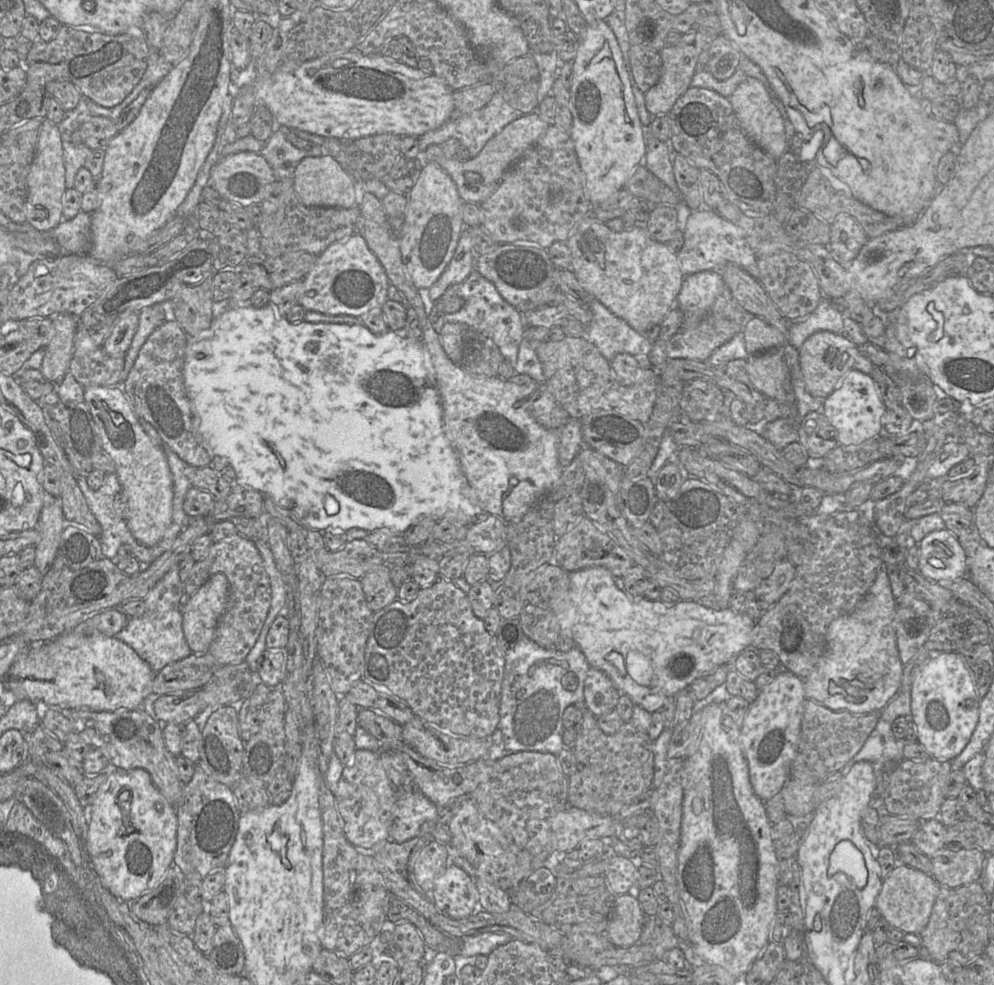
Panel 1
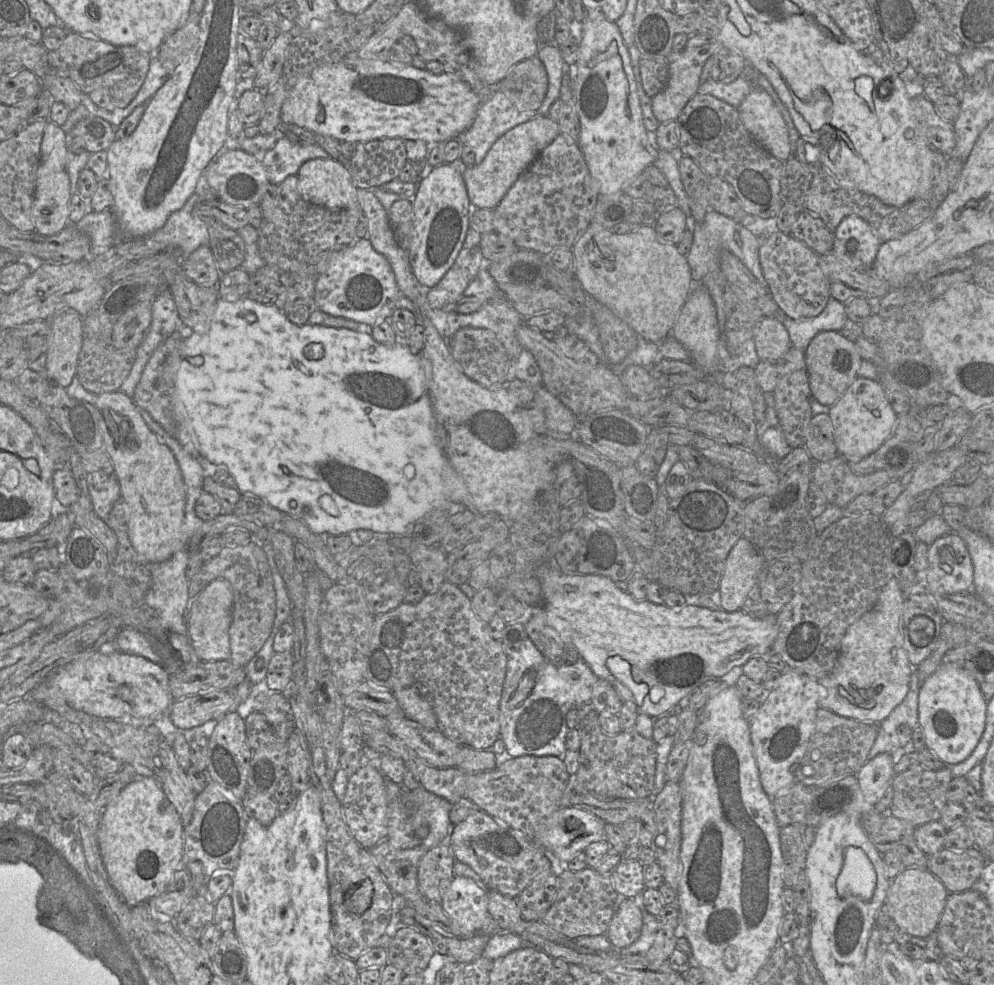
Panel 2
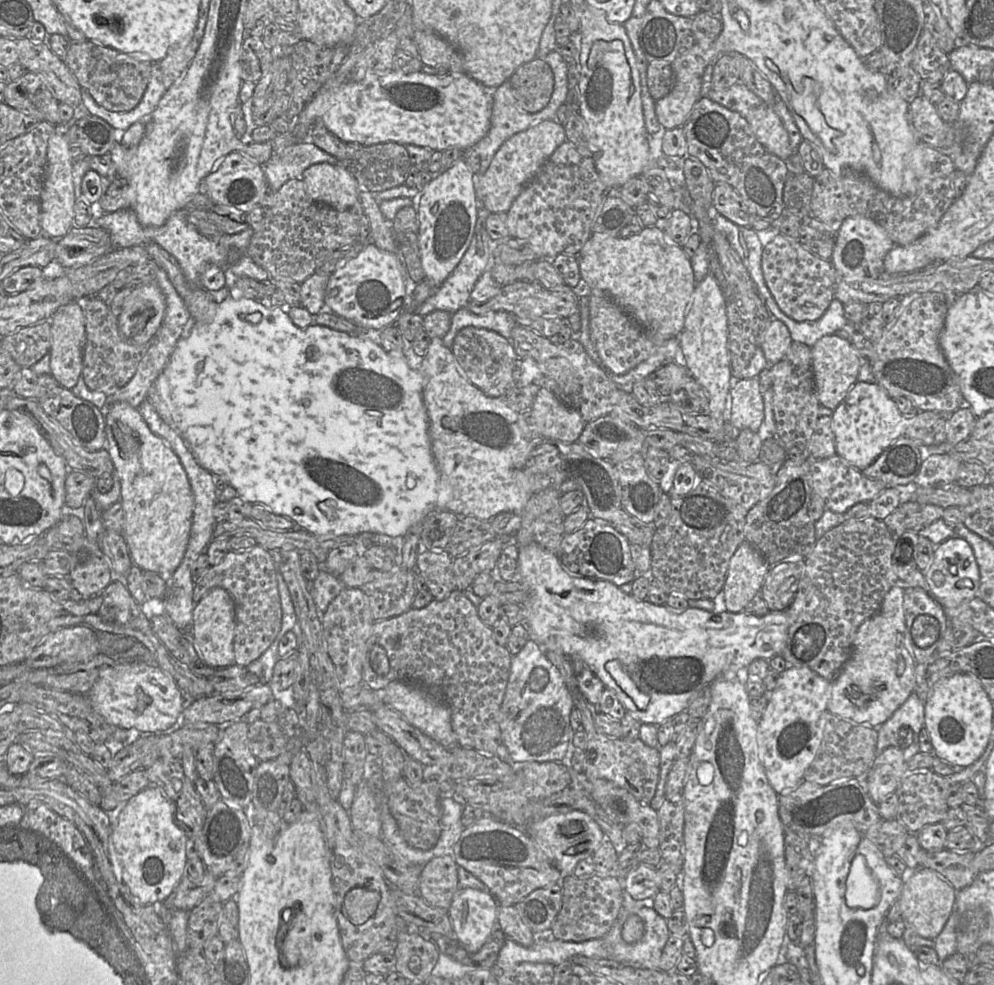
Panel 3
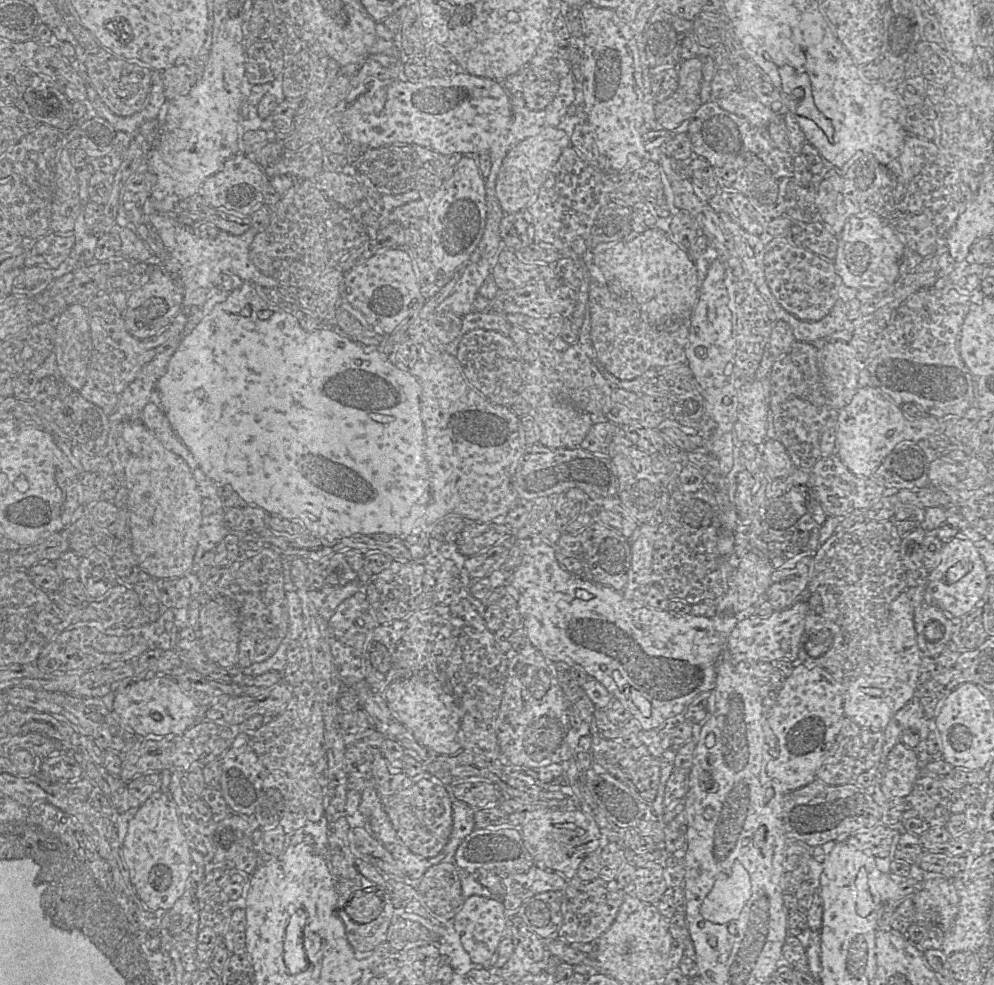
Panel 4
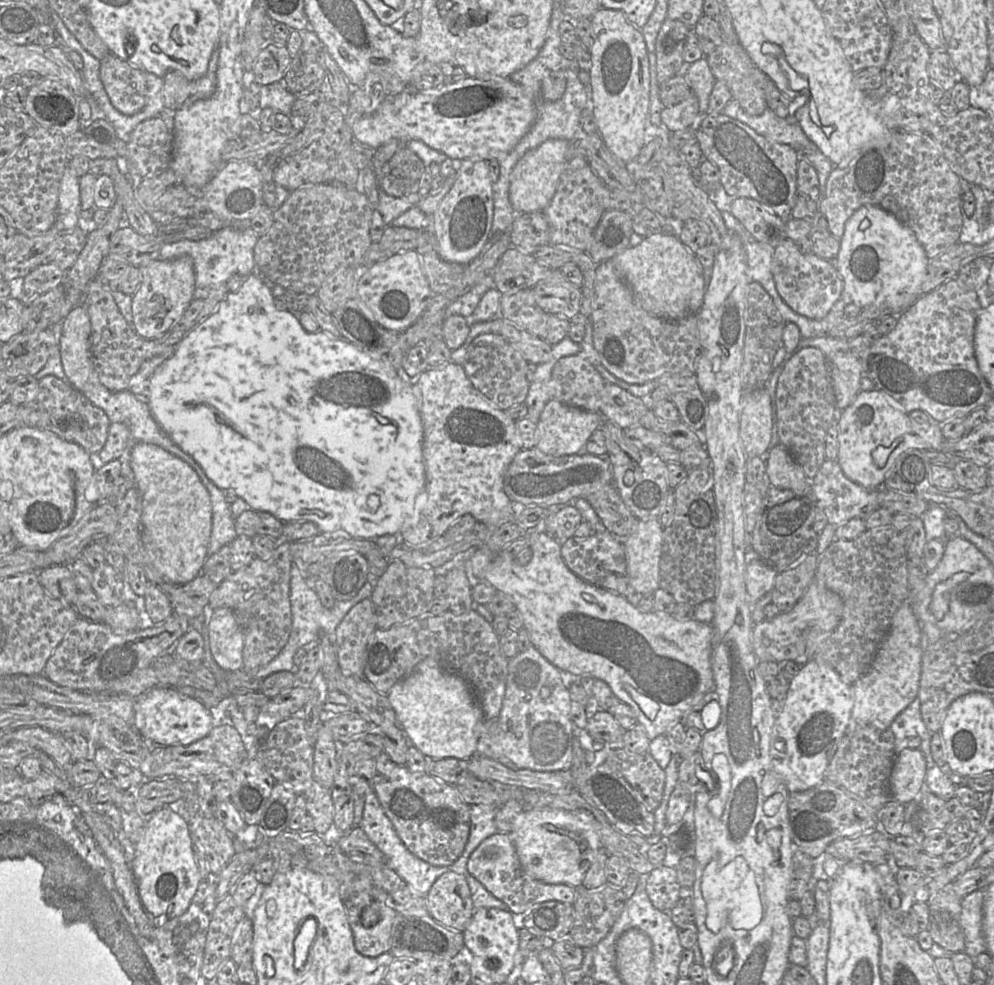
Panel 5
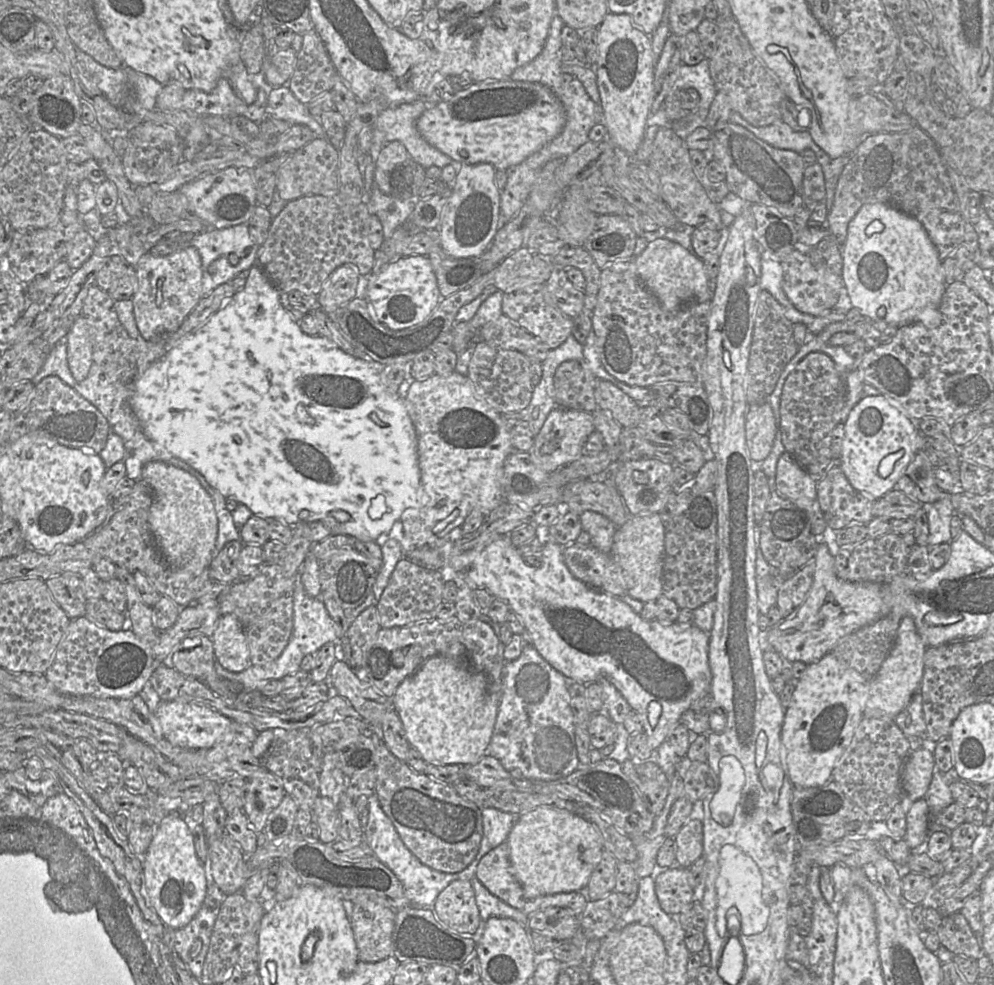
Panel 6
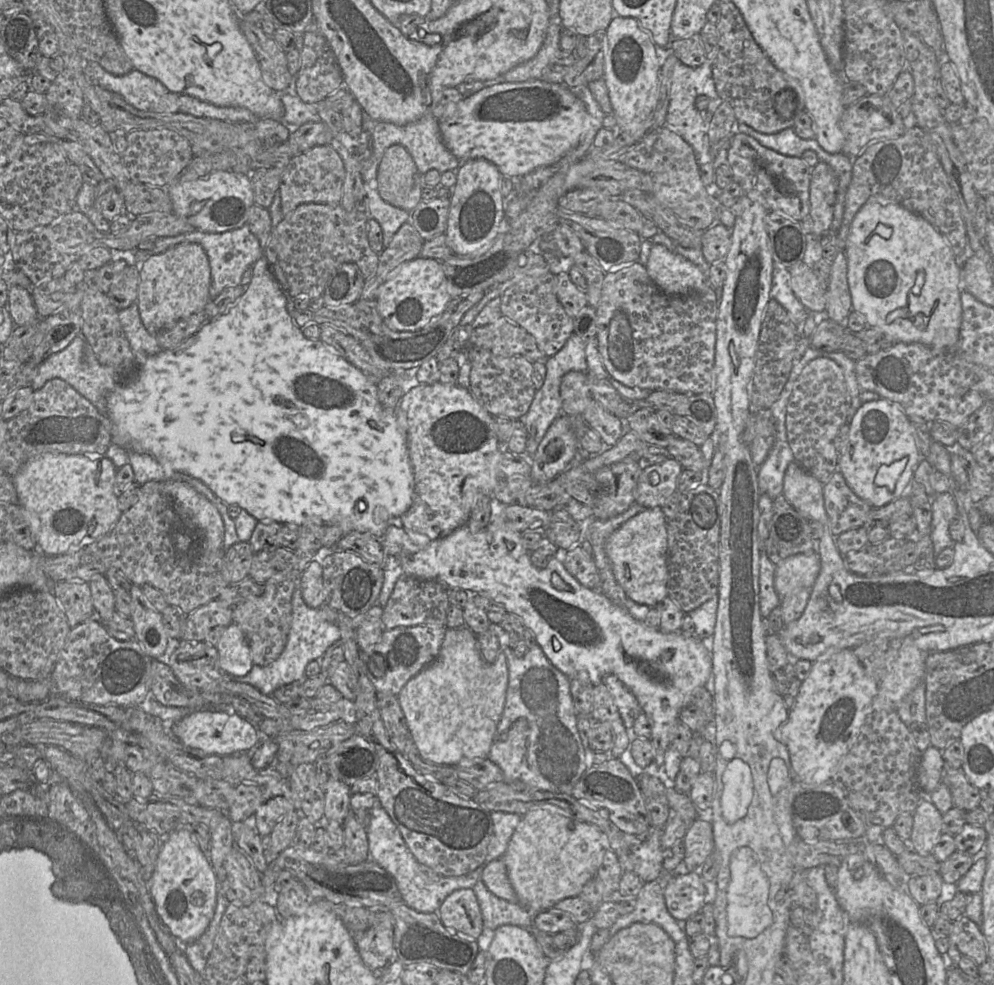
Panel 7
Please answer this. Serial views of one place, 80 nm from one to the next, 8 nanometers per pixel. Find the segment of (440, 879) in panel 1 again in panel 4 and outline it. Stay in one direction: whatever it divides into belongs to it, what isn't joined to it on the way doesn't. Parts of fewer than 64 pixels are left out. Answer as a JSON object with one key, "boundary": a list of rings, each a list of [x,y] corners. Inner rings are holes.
{"boundary":[[[471,895],[464,899],[462,907],[455,915],[452,923],[460,937],[463,948],[477,966],[491,967],[491,959],[506,933],[510,914],[513,913],[509,913],[503,903],[496,899],[479,895]]]}

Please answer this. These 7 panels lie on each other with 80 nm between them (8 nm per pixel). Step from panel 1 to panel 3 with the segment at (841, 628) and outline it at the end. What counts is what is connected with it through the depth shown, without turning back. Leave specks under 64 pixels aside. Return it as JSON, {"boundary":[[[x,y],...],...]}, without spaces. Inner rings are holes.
{"boundary":[[[896,585],[885,595],[880,610],[858,628],[850,658],[844,664],[837,678],[832,682],[827,709],[838,717],[852,723],[873,727],[877,730],[915,692],[916,662],[905,644],[905,615],[903,609],[904,591]]]}

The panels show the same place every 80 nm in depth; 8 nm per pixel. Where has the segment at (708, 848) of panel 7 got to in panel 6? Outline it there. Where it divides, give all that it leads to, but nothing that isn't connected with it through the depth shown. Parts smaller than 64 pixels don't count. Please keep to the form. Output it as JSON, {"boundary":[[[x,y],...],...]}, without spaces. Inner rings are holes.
{"boundary":[[[689,820],[674,837],[675,862],[689,868],[703,855],[703,824],[700,820]]]}

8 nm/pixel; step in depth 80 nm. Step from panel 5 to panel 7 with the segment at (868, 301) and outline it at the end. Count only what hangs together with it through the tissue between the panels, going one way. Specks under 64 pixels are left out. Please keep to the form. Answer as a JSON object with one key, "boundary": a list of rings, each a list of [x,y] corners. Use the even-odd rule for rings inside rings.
{"boundary":[[[883,195],[871,196],[855,215],[848,233],[844,253],[847,258],[847,280],[852,298],[852,306],[855,311],[862,313],[868,326],[880,329],[885,335],[893,337],[896,341],[905,343],[922,343],[935,348],[950,347],[959,339],[962,323],[962,305],[960,293],[961,267],[957,263],[957,257],[953,253],[948,241],[922,216],[902,207],[895,201],[891,201]]]}

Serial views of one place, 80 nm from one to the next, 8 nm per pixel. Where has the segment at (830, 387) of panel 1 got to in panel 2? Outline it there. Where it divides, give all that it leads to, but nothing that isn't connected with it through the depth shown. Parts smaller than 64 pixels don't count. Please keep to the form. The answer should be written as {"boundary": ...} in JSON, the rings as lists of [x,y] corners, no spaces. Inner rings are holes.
{"boundary":[[[839,331],[819,332],[805,349],[805,363],[813,398],[831,407],[854,381],[862,361],[854,342],[840,335]]]}

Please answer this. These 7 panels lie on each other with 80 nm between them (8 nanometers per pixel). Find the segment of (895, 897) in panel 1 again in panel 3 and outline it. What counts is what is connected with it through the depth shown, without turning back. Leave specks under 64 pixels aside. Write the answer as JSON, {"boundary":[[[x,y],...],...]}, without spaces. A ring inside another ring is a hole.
{"boundary":[[[918,867],[903,878],[901,894],[896,901],[901,912],[901,919],[911,925],[921,937],[934,939],[949,920],[955,905],[957,891],[936,871]]]}

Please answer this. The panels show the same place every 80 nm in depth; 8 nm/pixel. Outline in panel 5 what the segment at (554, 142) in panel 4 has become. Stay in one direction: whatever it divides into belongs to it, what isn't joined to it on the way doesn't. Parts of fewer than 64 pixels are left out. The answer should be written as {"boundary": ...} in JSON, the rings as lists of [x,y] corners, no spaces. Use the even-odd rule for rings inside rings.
{"boundary":[[[548,139],[537,148],[528,151],[514,166],[510,175],[509,197],[513,209],[516,213],[543,212],[550,204],[561,176],[568,164],[568,161],[574,157],[575,142],[564,139]]]}

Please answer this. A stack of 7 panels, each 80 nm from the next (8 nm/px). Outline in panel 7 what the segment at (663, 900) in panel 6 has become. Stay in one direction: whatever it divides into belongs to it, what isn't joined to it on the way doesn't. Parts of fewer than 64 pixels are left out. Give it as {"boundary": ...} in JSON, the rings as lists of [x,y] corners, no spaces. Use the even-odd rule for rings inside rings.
{"boundary":[[[698,872],[673,874],[664,889],[664,899],[670,914],[685,922],[700,912],[705,903],[706,886]]]}

